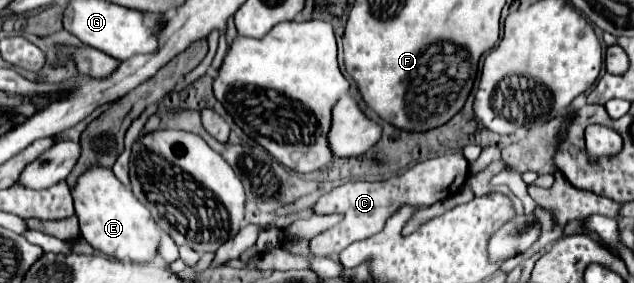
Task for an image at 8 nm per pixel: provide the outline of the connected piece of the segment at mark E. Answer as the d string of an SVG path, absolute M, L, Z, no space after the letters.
M91 167L77 177L75 187L71 189L75 215L79 219L81 237L97 251L115 257L119 261L133 263L151 263L157 257L157 245L161 239L161 229L155 225L151 213L137 201L137 197L117 181L111 169Z

